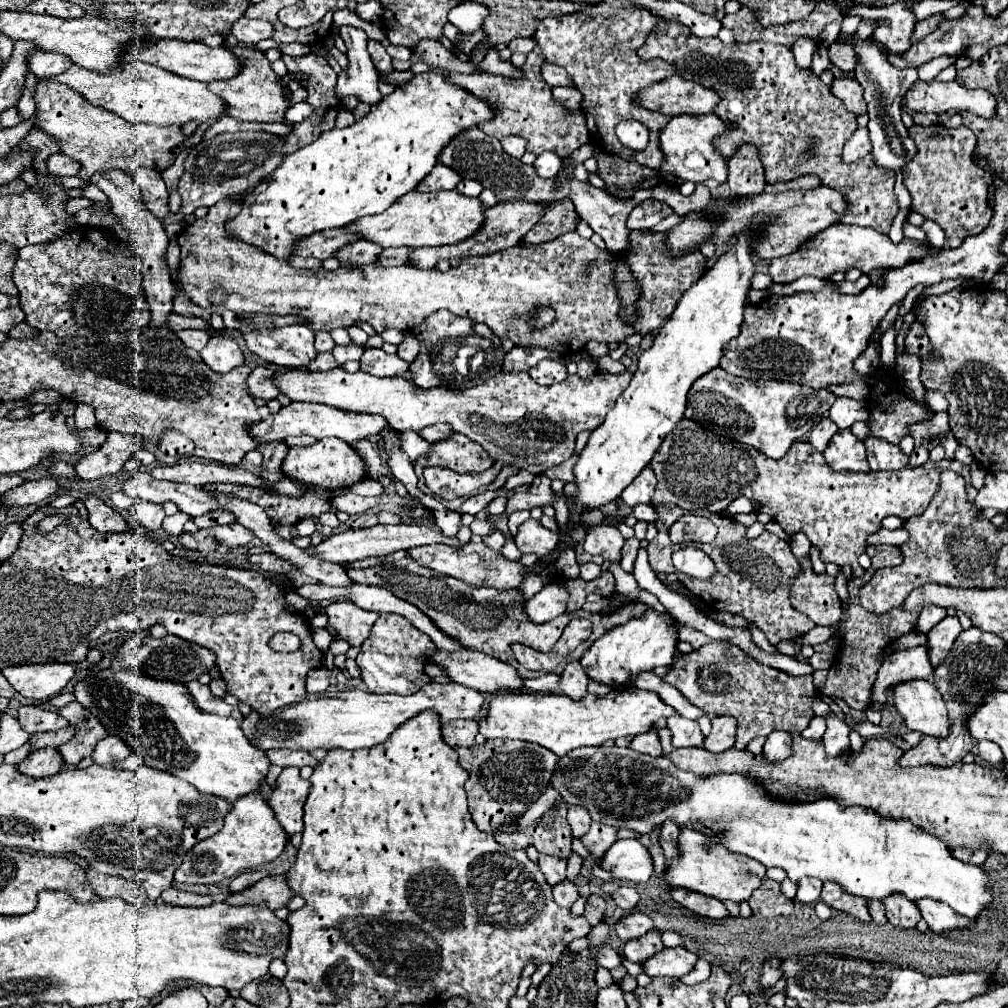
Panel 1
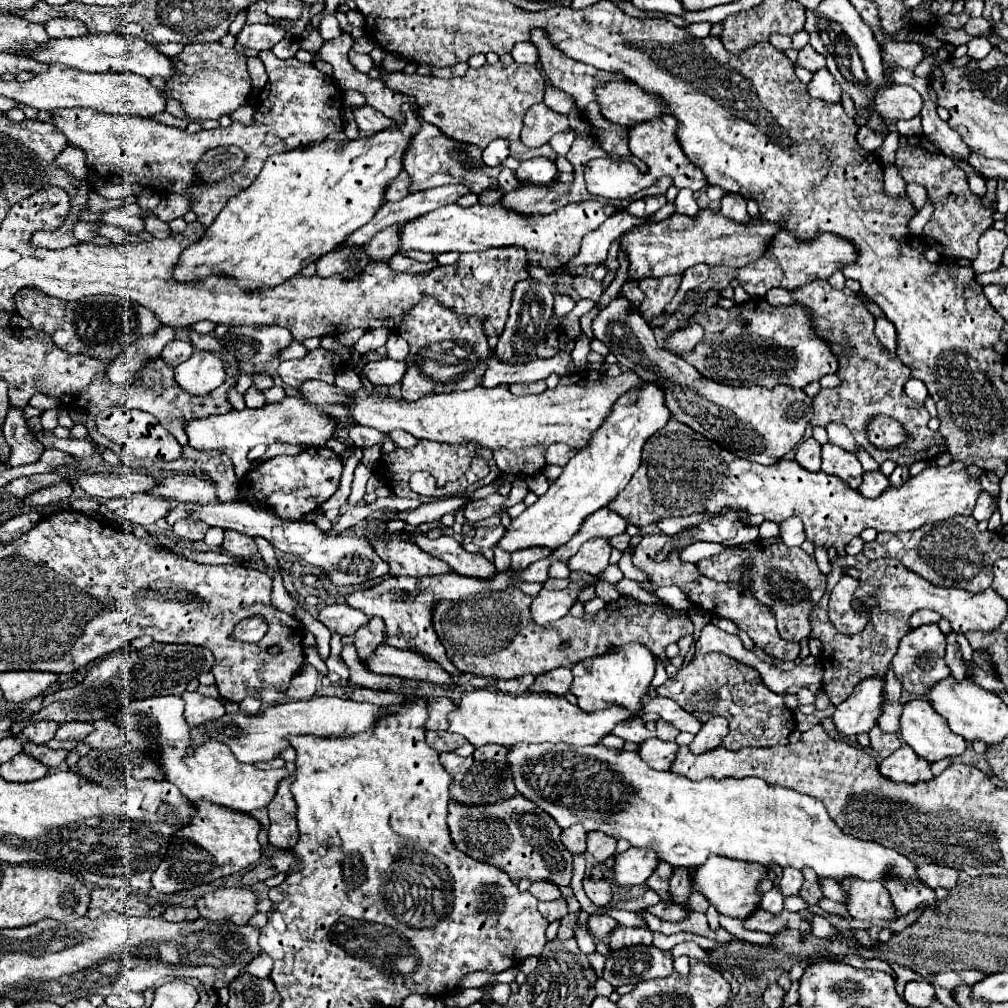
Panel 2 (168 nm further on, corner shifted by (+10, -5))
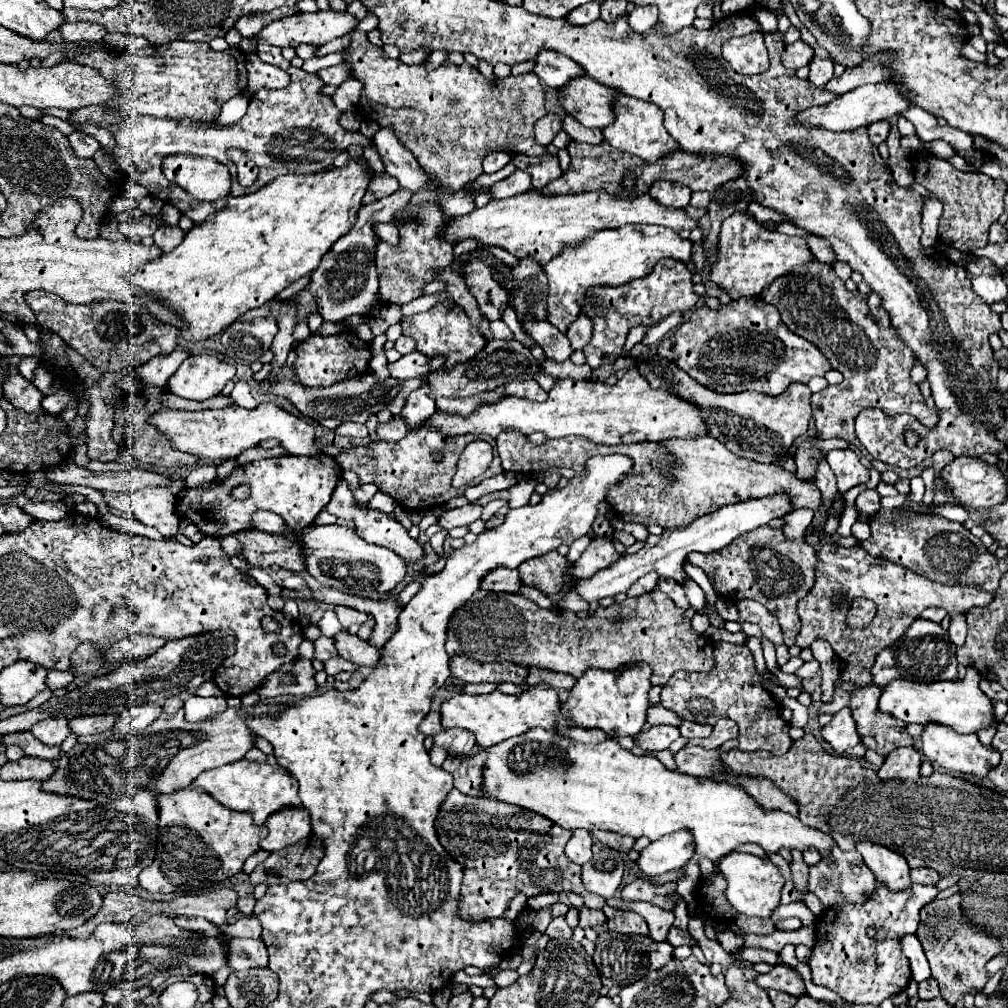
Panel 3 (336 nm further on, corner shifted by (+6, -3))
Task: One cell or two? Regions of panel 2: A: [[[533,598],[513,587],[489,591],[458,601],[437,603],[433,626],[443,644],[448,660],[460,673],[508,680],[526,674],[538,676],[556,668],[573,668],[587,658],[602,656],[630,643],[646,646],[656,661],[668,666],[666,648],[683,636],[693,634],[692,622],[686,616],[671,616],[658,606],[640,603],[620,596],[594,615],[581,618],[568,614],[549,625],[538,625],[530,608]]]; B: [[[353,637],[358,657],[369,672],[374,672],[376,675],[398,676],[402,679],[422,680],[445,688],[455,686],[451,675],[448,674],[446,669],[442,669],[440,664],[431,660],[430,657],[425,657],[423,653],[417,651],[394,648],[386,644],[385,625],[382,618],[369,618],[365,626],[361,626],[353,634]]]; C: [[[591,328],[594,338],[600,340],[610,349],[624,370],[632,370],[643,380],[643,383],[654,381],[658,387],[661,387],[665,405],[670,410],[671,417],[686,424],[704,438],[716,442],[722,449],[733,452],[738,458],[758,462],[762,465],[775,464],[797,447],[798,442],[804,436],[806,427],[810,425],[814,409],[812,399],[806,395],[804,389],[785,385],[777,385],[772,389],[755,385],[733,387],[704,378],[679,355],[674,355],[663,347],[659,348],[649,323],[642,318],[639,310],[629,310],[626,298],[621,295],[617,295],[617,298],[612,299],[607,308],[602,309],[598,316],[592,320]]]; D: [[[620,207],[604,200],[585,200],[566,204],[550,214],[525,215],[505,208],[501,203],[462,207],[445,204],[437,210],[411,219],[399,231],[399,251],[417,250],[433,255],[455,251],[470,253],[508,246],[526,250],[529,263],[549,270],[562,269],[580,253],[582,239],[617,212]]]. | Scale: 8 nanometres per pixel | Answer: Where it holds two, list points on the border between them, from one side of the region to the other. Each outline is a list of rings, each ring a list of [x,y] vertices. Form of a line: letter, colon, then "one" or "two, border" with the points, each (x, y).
A: one
B: two, border (385, 643), (381, 643), (362, 660)
C: one
D: one

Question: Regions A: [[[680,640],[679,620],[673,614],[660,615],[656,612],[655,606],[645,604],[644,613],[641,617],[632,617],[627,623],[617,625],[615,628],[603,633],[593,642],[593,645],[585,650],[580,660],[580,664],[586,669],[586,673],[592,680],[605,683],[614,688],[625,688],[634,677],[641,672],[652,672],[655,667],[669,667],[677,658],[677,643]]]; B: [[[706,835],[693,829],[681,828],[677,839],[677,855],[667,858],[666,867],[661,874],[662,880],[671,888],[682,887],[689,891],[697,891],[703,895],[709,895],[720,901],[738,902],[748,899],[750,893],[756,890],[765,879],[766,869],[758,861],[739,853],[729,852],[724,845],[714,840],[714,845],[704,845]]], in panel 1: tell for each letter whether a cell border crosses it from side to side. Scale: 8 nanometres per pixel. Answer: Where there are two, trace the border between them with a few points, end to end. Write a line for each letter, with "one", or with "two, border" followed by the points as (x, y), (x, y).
A: one
B: one

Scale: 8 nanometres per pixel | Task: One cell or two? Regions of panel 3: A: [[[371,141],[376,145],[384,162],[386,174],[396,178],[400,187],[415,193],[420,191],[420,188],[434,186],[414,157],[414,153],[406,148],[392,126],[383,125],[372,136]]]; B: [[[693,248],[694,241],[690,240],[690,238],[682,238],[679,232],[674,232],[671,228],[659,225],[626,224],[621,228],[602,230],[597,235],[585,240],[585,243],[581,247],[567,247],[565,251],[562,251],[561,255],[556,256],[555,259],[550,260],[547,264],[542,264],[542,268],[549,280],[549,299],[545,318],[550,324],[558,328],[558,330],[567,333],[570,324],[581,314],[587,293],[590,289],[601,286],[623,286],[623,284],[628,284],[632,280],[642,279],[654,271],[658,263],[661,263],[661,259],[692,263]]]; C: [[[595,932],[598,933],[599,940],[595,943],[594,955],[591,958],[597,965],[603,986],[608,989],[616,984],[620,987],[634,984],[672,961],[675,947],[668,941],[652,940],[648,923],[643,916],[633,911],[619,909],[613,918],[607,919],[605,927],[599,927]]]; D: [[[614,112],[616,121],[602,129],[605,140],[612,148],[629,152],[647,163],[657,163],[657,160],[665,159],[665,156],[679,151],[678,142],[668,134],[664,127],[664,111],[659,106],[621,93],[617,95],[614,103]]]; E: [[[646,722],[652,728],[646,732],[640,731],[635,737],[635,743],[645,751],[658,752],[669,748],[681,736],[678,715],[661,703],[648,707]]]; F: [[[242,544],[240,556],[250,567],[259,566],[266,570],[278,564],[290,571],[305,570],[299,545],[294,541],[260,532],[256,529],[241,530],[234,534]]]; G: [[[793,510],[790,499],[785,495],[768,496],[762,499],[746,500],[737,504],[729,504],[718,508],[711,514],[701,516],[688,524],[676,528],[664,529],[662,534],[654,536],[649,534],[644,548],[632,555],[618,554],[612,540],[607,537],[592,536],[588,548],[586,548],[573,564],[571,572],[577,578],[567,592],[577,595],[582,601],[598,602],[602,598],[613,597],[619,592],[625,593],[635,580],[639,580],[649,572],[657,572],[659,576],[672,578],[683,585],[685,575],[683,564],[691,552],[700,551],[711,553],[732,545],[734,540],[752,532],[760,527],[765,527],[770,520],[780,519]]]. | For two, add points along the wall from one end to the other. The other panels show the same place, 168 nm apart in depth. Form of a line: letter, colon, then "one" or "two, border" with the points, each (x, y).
A: one
B: one
C: two, border (606, 926), (608, 930), (619, 933), (648, 935)
D: one
E: two, border (678, 725), (654, 724), (651, 726)
F: one
G: two, border (619, 555), (609, 565), (602, 567), (591, 576), (577, 579)

